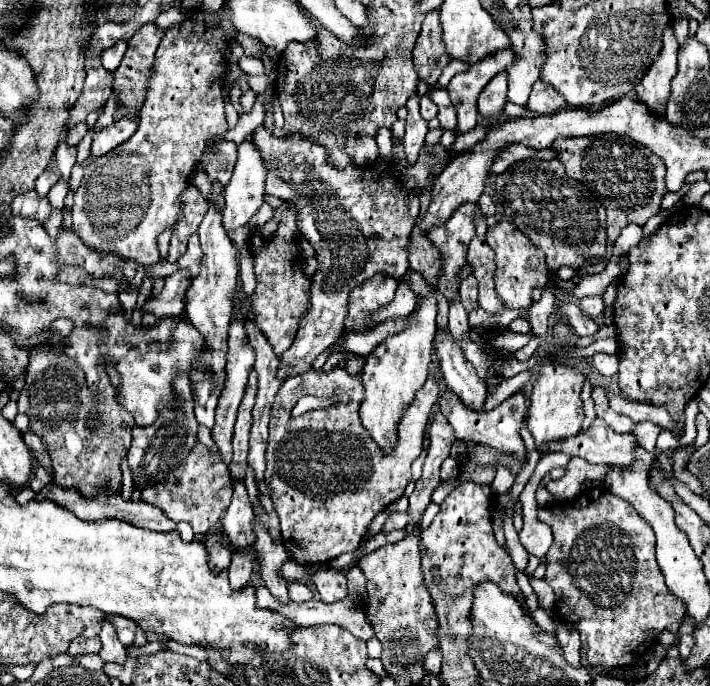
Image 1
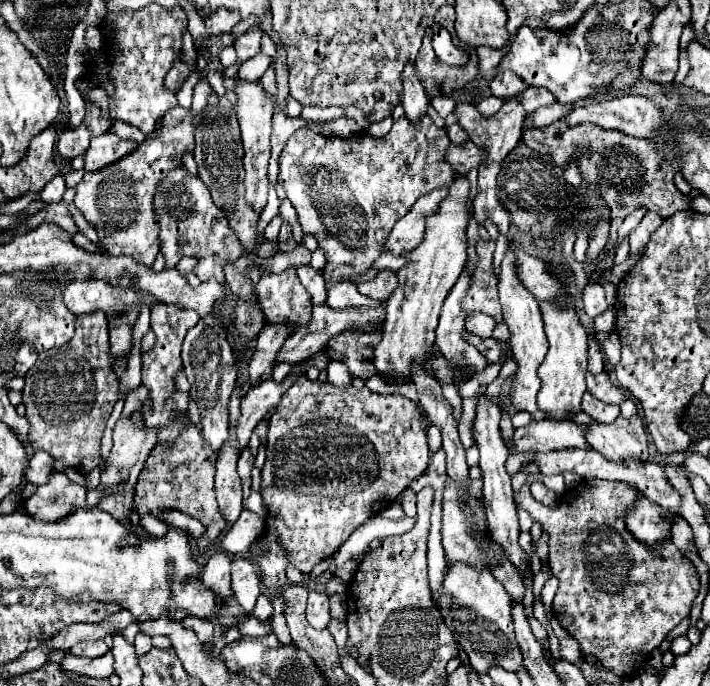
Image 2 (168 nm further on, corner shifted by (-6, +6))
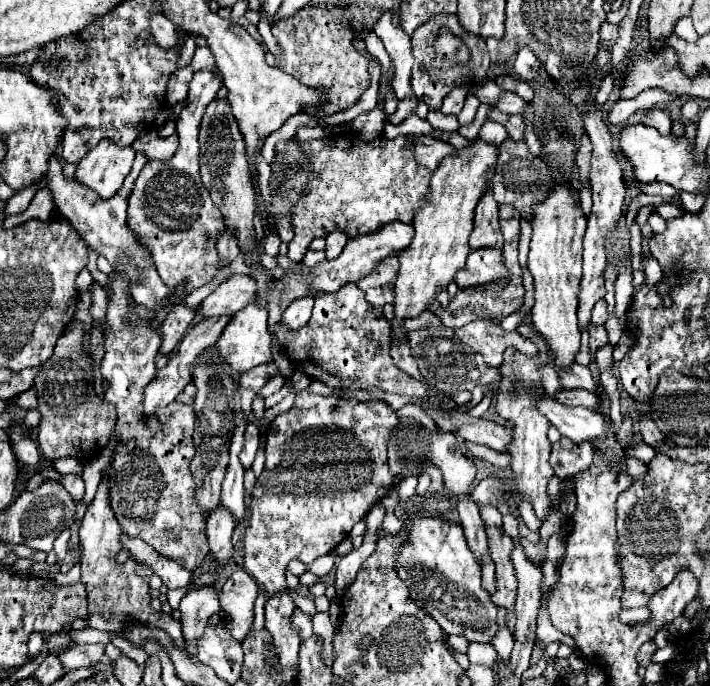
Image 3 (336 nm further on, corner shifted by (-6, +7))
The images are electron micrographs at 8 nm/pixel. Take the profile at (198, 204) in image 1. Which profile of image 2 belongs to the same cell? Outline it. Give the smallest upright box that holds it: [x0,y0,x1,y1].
[154,166,244,282]

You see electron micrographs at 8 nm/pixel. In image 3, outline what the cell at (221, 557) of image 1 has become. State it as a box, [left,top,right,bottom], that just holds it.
[180,587,220,655]

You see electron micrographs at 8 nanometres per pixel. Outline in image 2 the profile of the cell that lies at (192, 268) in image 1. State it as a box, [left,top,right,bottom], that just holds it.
[178,256,200,284]

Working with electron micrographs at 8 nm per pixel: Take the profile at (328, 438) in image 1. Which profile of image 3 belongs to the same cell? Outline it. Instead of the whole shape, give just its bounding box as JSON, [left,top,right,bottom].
[244,389,396,595]

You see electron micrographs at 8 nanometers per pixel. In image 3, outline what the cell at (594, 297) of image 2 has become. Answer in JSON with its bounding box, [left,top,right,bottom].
[592,301,608,325]

